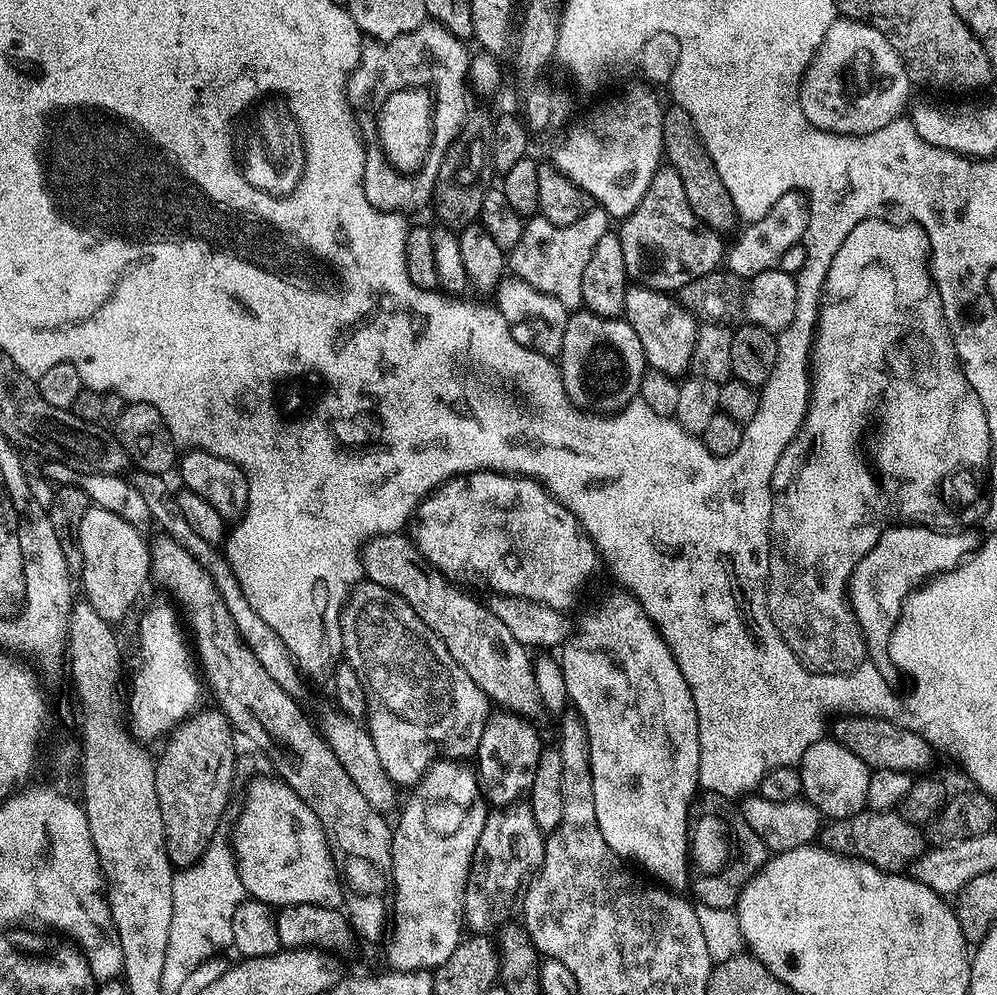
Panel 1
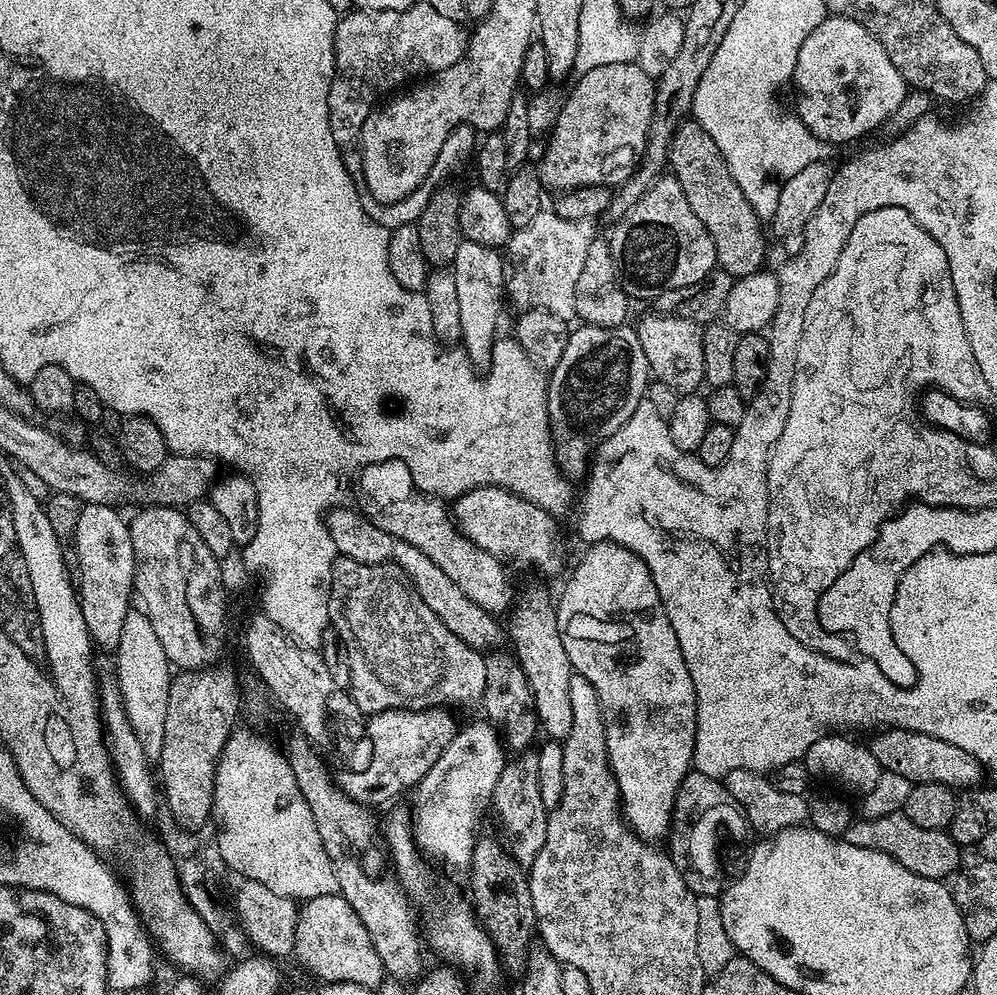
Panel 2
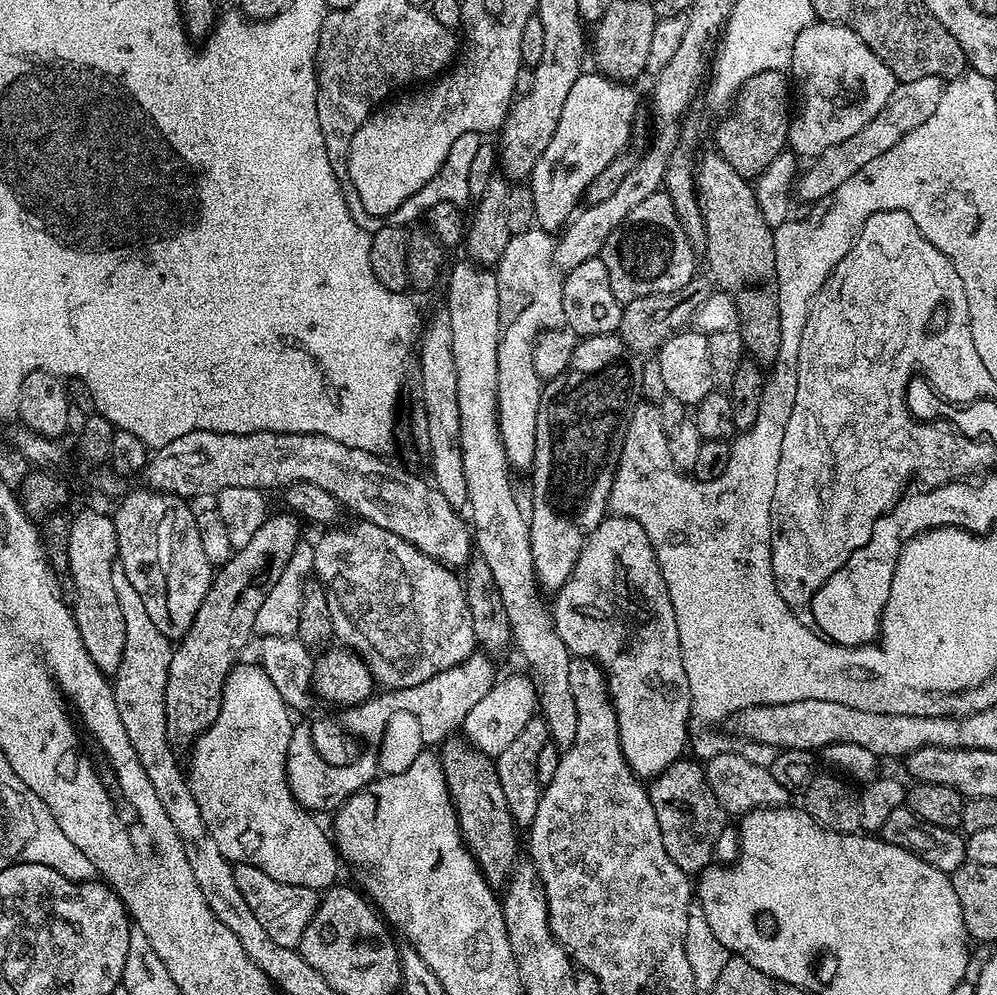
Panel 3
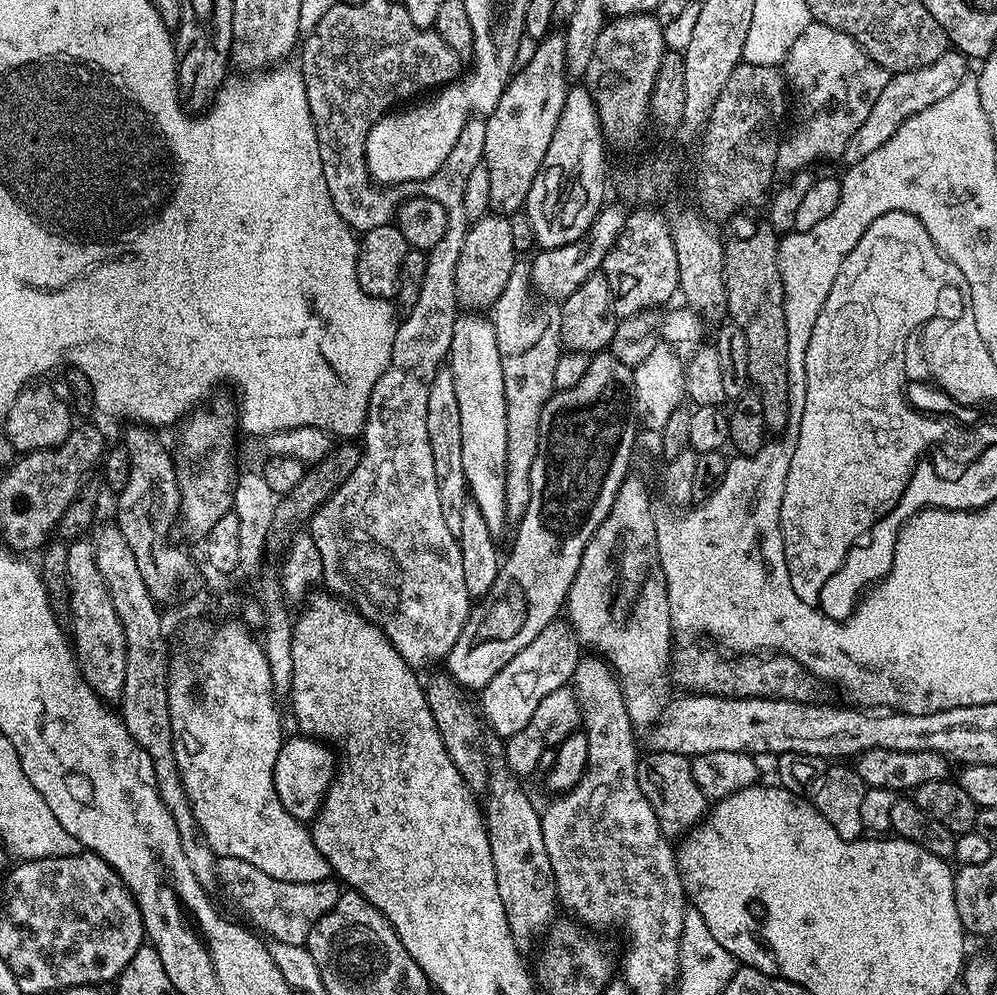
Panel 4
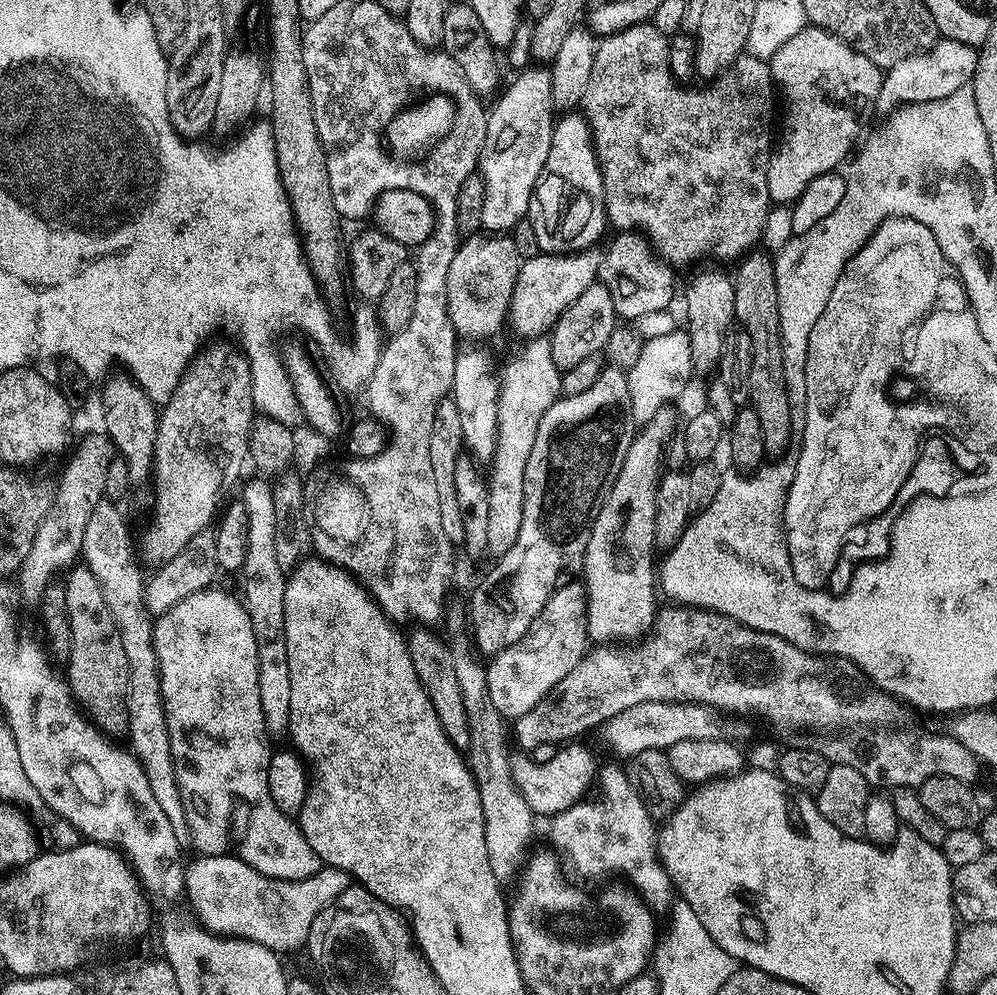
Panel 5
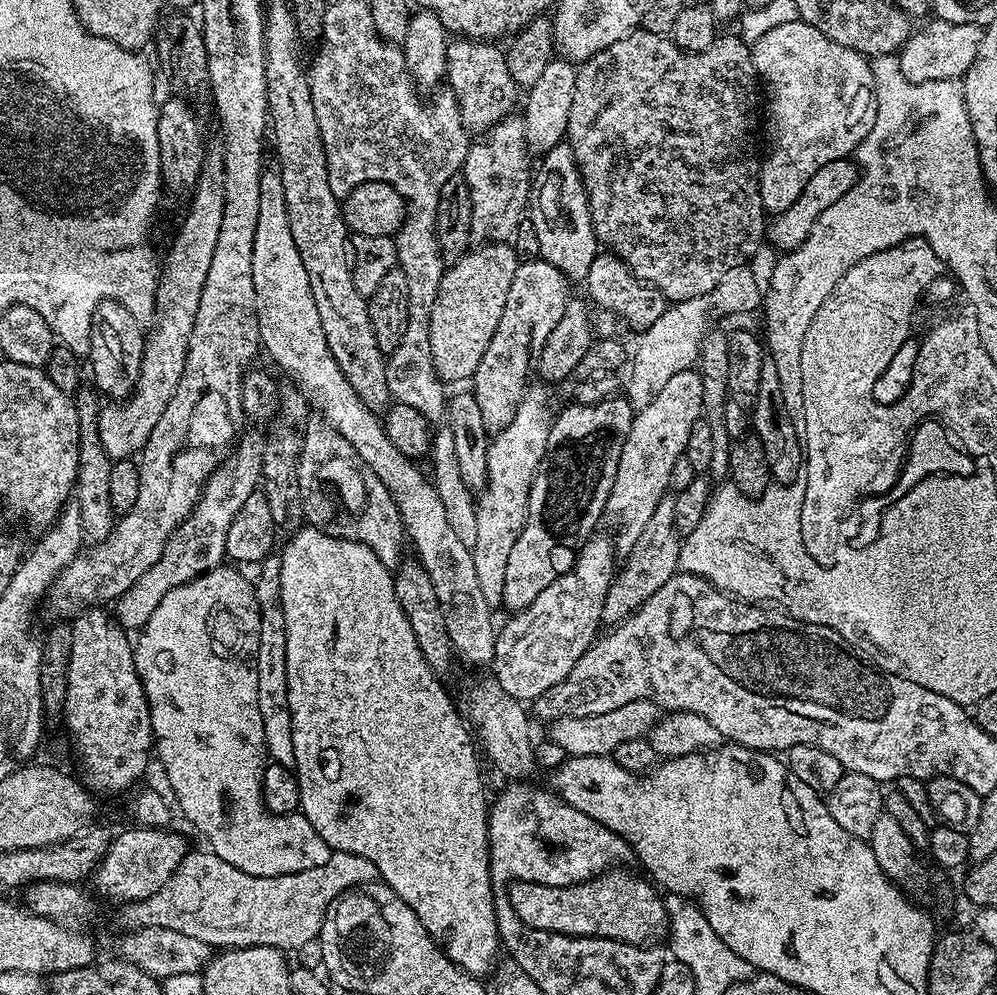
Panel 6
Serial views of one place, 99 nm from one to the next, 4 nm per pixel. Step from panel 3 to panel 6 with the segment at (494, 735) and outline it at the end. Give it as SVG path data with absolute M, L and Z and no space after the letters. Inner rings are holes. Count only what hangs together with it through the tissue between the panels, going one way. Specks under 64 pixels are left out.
M600 535L589 536L587 542L578 549L571 570L550 582L550 586L546 586L546 590L542 590L542 594L538 594L538 598L530 602L530 606L517 611L513 615L516 617L506 621L504 629L501 627L496 633L491 675L500 683L502 690L506 690L506 694L510 694L518 702L537 700L546 694L546 690L558 686L558 682L562 682L562 678L566 678L566 674L574 670L574 662L578 662L578 658L582 658L593 640L597 639L596 627L601 627L602 624L606 590L612 584L614 571L618 566L613 541Z

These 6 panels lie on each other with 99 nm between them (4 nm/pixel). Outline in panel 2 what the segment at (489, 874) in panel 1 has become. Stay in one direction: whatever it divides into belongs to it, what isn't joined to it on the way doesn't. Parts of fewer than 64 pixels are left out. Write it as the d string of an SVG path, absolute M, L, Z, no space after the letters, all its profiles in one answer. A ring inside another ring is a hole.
M525 750L512 759L505 763L502 774L498 774L491 807L494 810L496 808L500 828L508 835L506 838L503 837L504 847L521 866L530 866L534 858L538 858L538 850L542 850L542 842L546 842L546 826L550 808L542 802L542 790L538 786L536 752Z

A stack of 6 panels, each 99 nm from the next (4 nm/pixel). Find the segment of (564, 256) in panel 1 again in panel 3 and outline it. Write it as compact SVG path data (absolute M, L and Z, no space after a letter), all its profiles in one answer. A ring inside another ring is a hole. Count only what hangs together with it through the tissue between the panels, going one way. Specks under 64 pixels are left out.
M540 226L530 228L527 232L511 235L499 261L494 265L498 288L498 430L502 438L502 446L506 450L506 458L513 469L531 469L536 449L538 434L538 406L540 405L540 389L542 381L534 370L534 346L536 337L541 332L558 328L564 324L562 314L562 279L561 269L554 260L557 241Z

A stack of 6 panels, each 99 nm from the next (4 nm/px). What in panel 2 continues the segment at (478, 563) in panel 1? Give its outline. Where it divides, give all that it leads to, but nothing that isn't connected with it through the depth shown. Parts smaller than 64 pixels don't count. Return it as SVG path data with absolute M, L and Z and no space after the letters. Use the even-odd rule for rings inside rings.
M492 484L471 488L455 497L453 504L456 505L451 505L450 512L462 535L497 560L509 565L529 564L544 576L556 576L565 571L564 540L553 513L522 498L511 488L495 488Z

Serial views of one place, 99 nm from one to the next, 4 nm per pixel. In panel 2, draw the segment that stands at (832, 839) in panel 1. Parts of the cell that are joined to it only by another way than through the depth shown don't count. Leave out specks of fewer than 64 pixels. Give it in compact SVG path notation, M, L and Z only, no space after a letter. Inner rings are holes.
M904 812L886 814L886 818L877 820L853 819L852 824L842 833L842 838L854 846L862 846L866 850L878 850L882 854L890 854L902 866L908 870L914 870L914 874L922 874L922 878L934 878L944 880L951 877L961 867L961 845L956 843L954 837L945 829L926 830L910 822Z

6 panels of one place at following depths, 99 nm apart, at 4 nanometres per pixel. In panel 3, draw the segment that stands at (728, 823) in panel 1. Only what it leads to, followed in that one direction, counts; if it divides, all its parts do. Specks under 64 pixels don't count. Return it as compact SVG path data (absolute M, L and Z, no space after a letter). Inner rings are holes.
M695 759L675 760L662 774L651 777L647 785L648 797L654 806L654 818L658 818L658 830L662 830L662 846L670 854L674 866L689 874L699 874L713 863L712 851L720 836L722 809L710 782L706 782L703 767Z

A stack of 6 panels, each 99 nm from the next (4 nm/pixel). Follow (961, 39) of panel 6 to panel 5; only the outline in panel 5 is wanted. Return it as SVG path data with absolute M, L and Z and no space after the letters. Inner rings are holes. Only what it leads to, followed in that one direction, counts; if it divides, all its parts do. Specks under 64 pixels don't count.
M937 39L931 48L916 52L910 58L902 58L893 68L884 72L884 81L876 99L877 109L890 114L905 104L930 102L954 94L954 90L967 88L976 72L977 49L971 44Z

